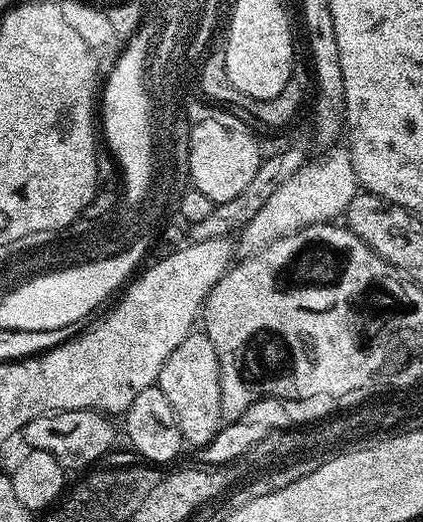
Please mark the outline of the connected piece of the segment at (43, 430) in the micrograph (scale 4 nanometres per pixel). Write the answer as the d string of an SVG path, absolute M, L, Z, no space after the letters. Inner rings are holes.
M58 409L55 413L43 413L23 426L21 438L28 450L45 451L56 457L64 470L83 469L94 466L115 445L115 429L110 416L94 409Z

